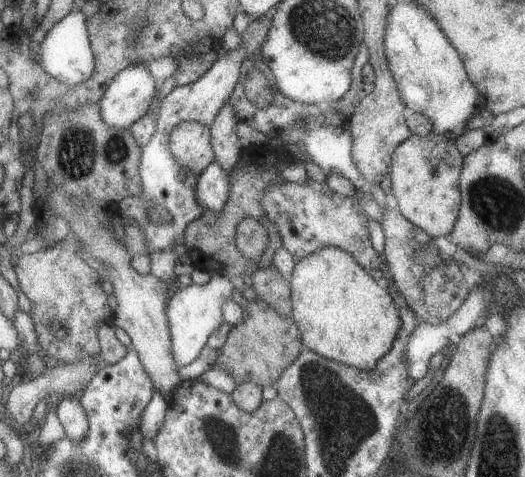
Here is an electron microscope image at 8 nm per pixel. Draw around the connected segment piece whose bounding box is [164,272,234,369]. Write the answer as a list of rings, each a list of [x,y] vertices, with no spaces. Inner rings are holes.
[[[211,272],[210,280],[206,284],[199,286],[191,283],[190,286],[180,286],[167,300],[164,314],[168,321],[170,354],[177,369],[195,360],[206,344],[208,336],[224,322],[220,309],[226,299],[231,299],[232,288],[234,286],[225,272],[223,274]]]

